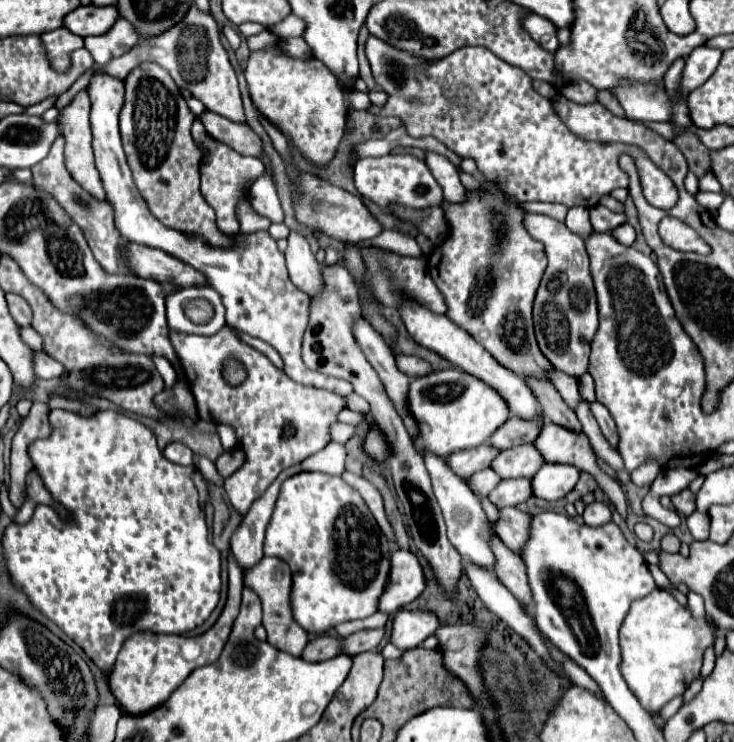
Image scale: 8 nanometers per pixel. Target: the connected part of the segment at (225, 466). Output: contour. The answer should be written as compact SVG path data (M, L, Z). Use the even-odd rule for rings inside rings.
M234 449L230 453L222 453L218 459L216 459L216 469L222 477L230 477L244 461L244 455L240 449Z

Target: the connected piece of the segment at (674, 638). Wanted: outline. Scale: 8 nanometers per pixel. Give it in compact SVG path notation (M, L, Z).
M654 589L644 599L638 599L636 603L632 603L632 607L620 627L620 649L622 649L620 673L622 673L624 681L628 683L630 691L640 699L640 705L648 713L658 713L670 699L674 699L676 695L684 695L684 691L700 677L706 649L716 643L716 631L712 629L712 625L706 619L703 598L690 591L687 599L687 605L680 605L664 589Z

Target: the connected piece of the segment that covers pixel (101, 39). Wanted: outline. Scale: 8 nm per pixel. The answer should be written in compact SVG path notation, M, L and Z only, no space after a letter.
M120 17L110 27L110 31L106 31L106 35L88 37L84 41L86 41L86 49L92 53L96 65L102 67L104 63L110 63L112 59L120 57L122 53L128 53L138 43L138 35L136 35L134 27L124 17Z

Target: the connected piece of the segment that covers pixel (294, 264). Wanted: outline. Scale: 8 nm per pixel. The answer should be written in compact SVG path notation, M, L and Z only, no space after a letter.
M290 231L288 249L286 249L286 267L290 273L290 281L304 291L308 297L316 295L320 287L324 287L324 277L320 275L320 263L314 259L310 245L304 235Z

